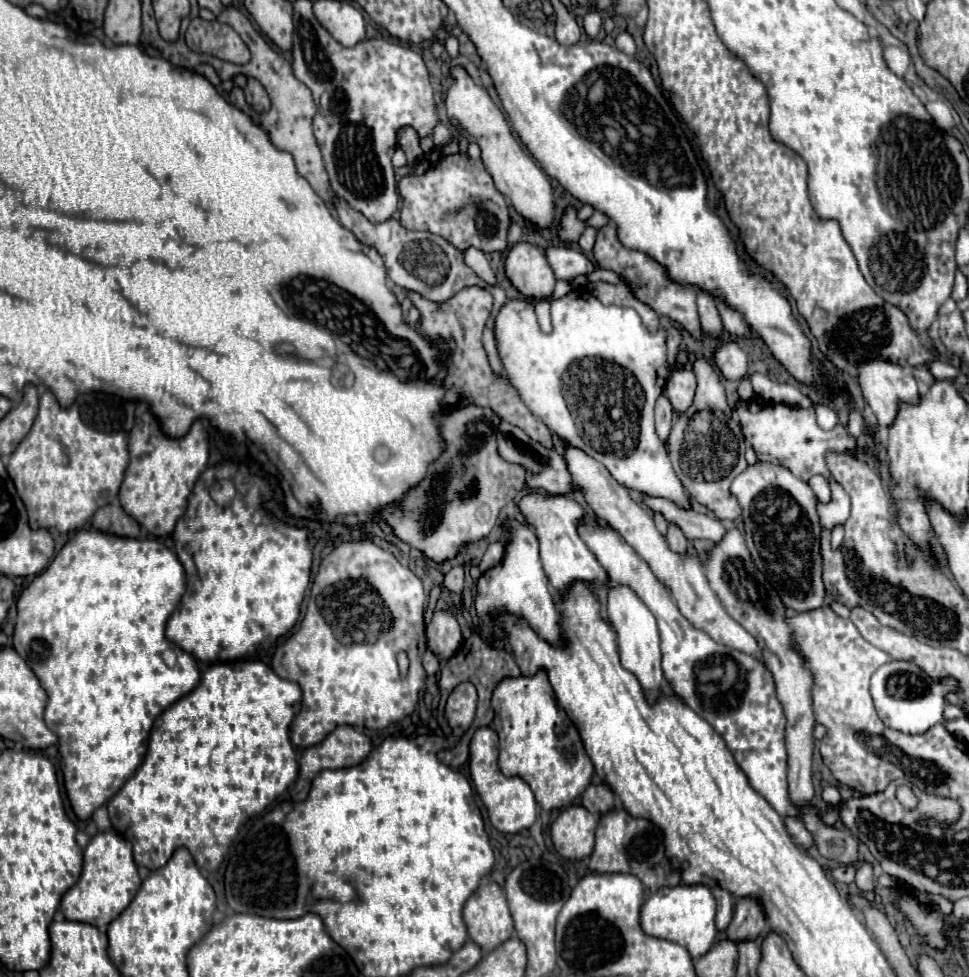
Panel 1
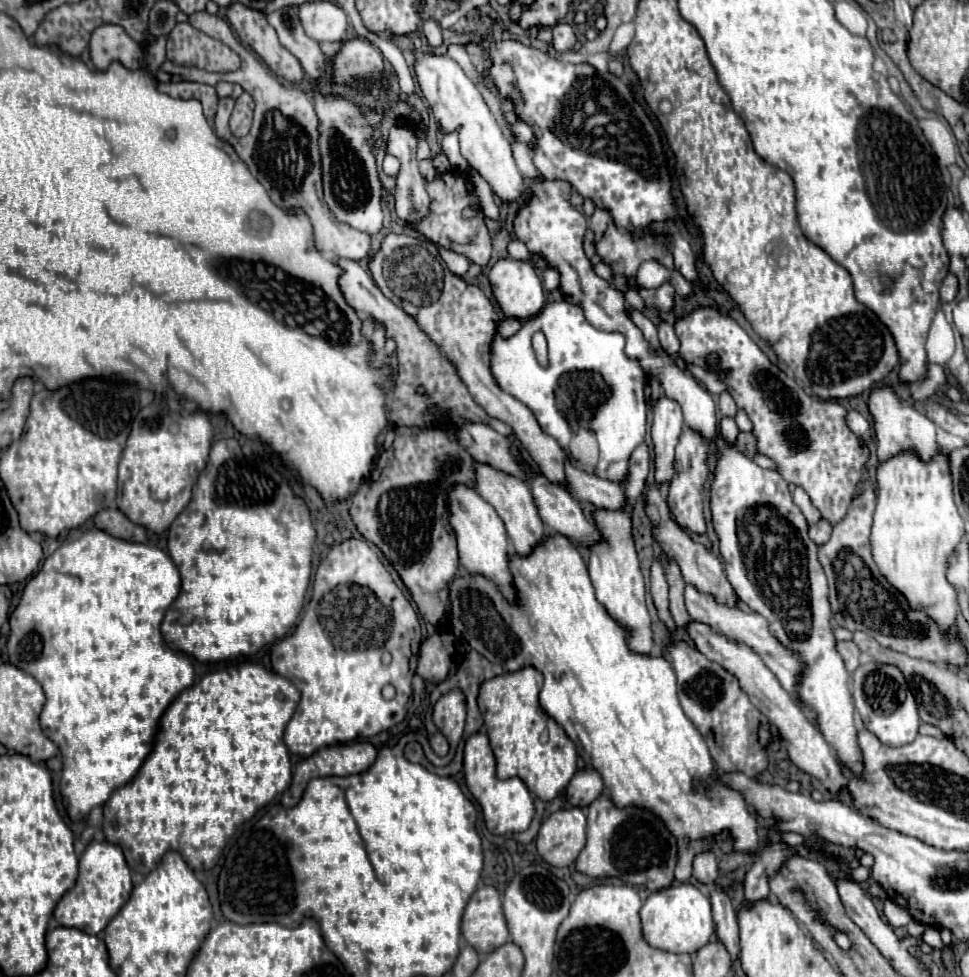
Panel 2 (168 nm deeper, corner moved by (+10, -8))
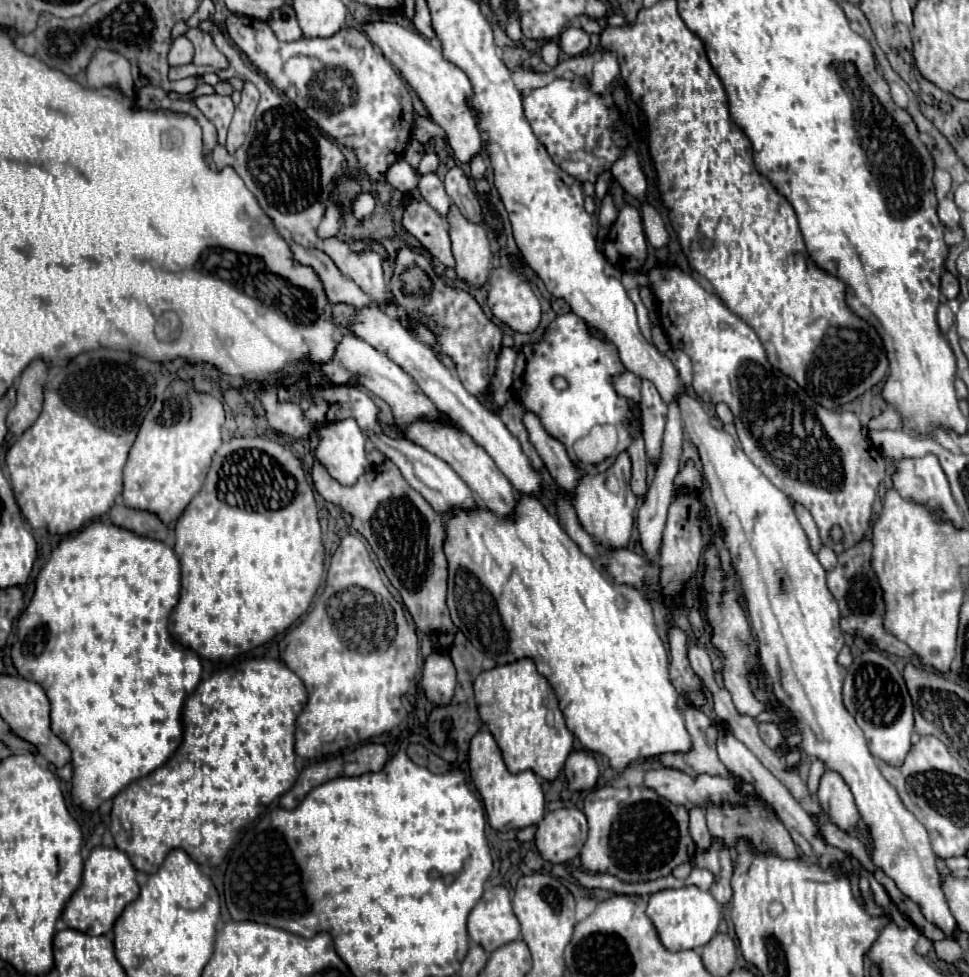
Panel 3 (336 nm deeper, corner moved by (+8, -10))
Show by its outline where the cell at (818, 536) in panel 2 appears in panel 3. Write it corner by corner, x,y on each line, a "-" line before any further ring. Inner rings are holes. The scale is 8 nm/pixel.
822,547
818,553
818,561
822,563
824,569
832,569
832,567
836,567
836,553
828,547

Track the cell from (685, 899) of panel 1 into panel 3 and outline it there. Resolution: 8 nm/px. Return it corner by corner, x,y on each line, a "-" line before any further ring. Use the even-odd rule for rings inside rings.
688,885
680,889
664,889
652,893
646,915
652,919
660,941
668,951
684,951
704,947
716,935
722,917
722,907
708,891
700,891
696,885

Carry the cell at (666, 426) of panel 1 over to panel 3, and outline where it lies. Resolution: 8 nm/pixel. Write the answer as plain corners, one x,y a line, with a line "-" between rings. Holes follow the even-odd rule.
622,451
614,465
606,471
606,473
598,473
598,475
582,475
574,493
574,507
578,513
578,519
582,523
582,527
596,537
602,545
606,547
626,547
632,535
632,527
634,527
634,509
636,509
636,495
630,489
630,459
628,453
-
608,475
614,475
618,479
618,491
612,493
606,489
604,481

